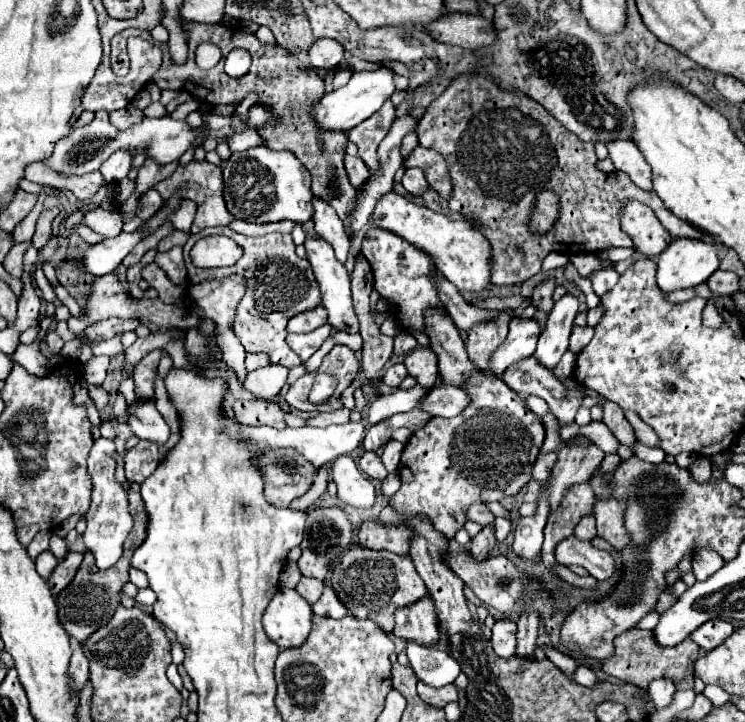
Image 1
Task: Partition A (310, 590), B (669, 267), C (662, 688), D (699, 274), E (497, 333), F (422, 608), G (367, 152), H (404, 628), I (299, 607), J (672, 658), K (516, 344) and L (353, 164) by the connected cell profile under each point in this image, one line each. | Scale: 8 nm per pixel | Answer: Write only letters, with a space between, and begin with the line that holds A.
A
B D
C
E
F H
G
I
J
K
L

